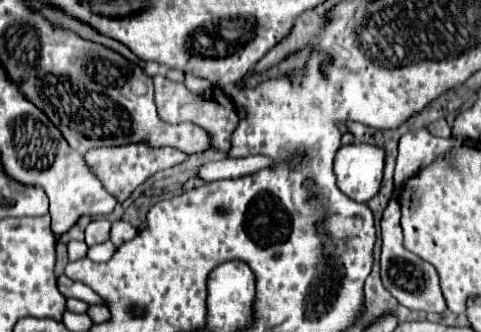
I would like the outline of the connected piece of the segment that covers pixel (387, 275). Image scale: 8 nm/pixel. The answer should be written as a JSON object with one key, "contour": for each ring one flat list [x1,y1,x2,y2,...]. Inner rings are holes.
{"contour":[[390,199,388,207,382,213,382,253,380,253,380,277,384,287,392,293,392,297,414,311,432,311,442,313,446,309,440,285,438,285,438,273,436,269,420,259,418,255,410,253,402,245,402,229,400,229,400,203,396,199]]}

